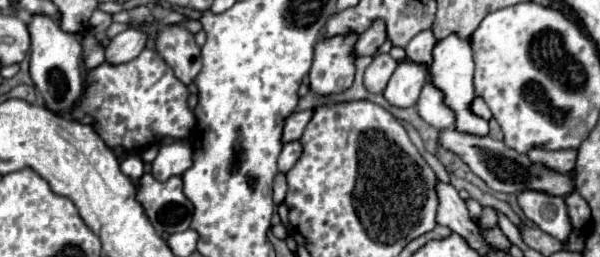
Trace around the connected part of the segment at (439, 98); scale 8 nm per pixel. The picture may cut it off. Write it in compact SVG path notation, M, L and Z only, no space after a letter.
M435 85L423 87L423 93L417 101L417 111L423 121L427 121L429 125L433 125L437 129L455 125L455 113L451 113L451 109L447 109L447 103L443 101L443 93L439 93L439 89L435 89Z

